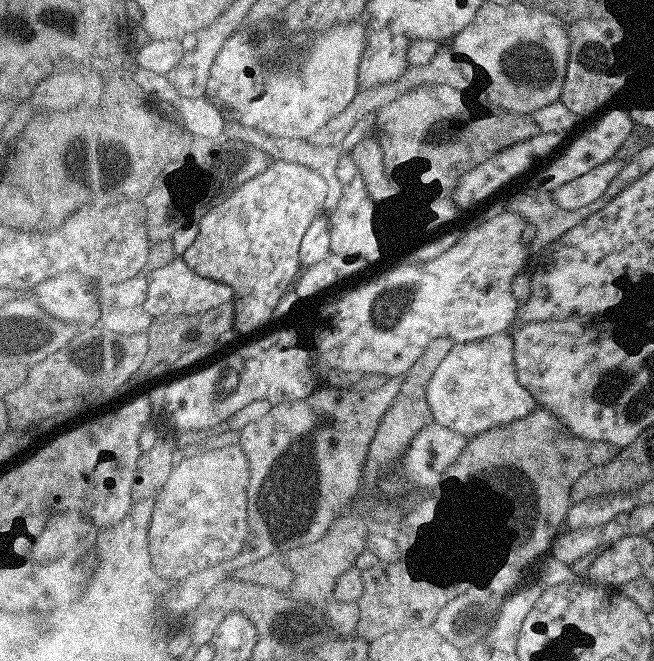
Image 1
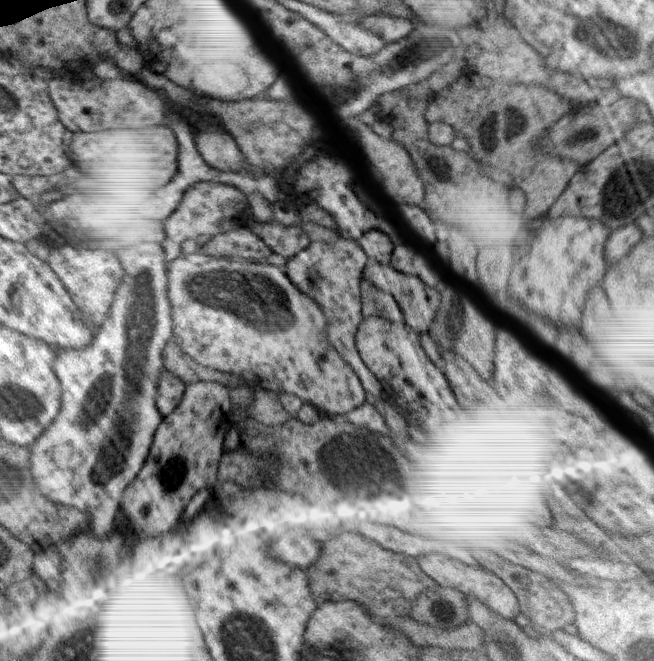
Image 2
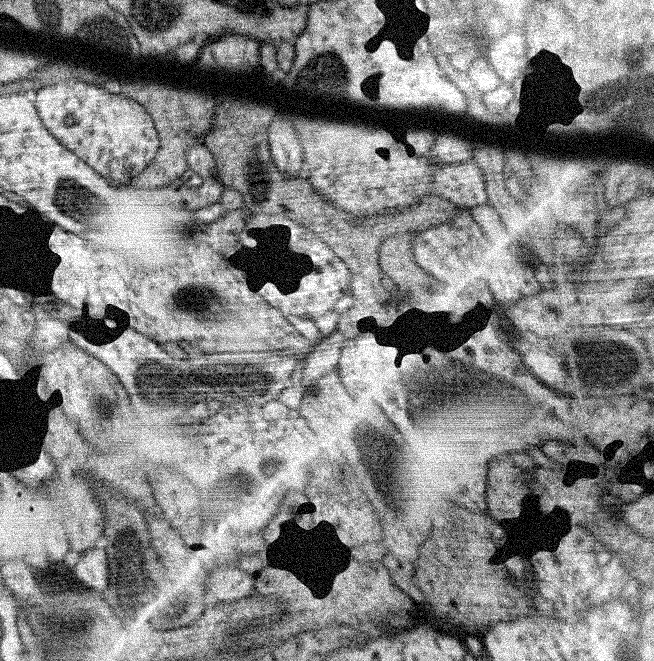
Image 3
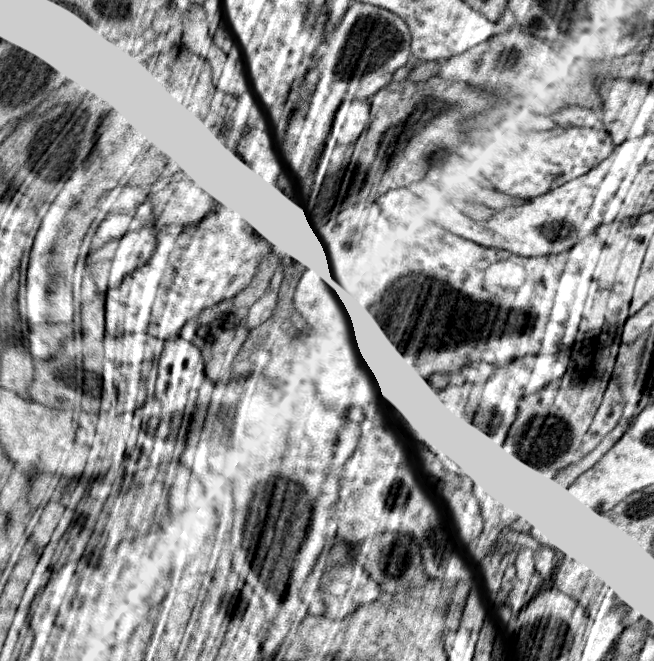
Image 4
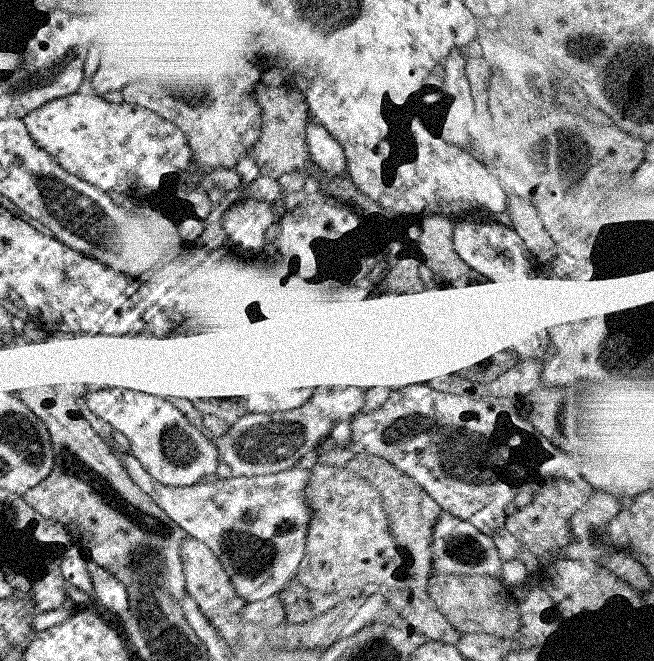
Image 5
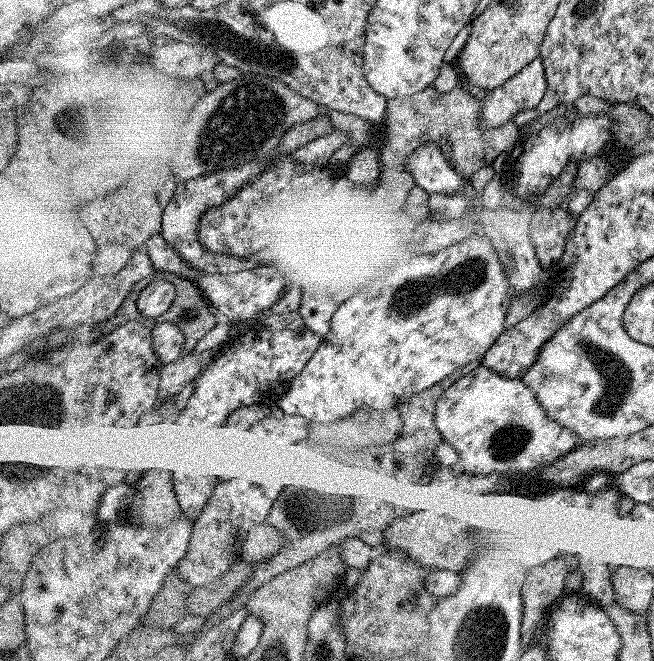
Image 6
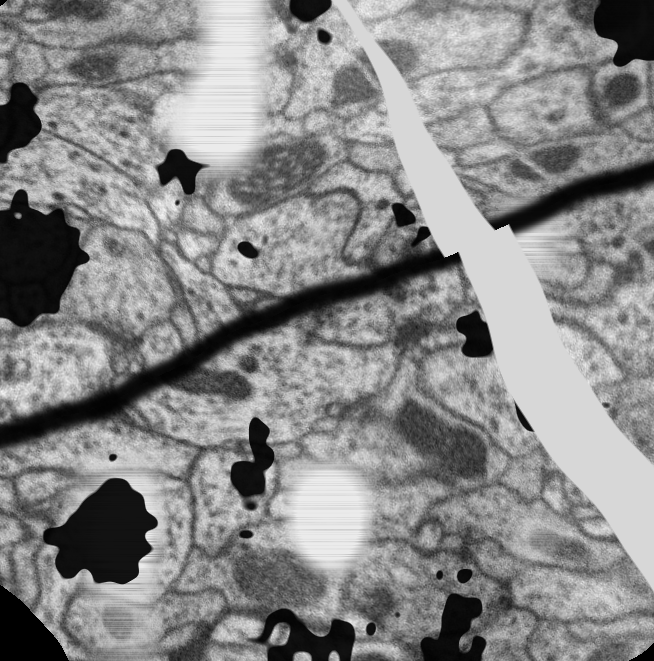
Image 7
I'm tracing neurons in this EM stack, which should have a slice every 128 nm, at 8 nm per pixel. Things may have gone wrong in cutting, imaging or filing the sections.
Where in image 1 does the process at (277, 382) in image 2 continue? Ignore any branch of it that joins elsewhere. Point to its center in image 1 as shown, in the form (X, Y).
(380, 330)

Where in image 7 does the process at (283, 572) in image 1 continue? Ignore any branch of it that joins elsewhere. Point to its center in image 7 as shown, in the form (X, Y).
(525, 480)

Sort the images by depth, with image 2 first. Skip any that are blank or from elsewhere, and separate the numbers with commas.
2, 6, 7, 1, 5, 3, 4

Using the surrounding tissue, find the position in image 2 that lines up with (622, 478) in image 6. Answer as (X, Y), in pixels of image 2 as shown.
(74, 558)

